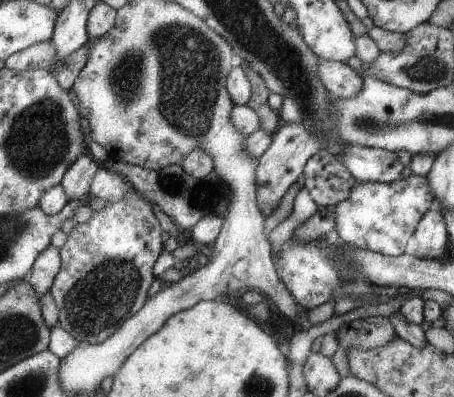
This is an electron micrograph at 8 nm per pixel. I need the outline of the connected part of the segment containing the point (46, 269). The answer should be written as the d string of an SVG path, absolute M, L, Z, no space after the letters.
M50 244L36 258L32 269L30 270L29 284L39 295L44 295L51 290L54 278L61 268L61 257L59 250Z

